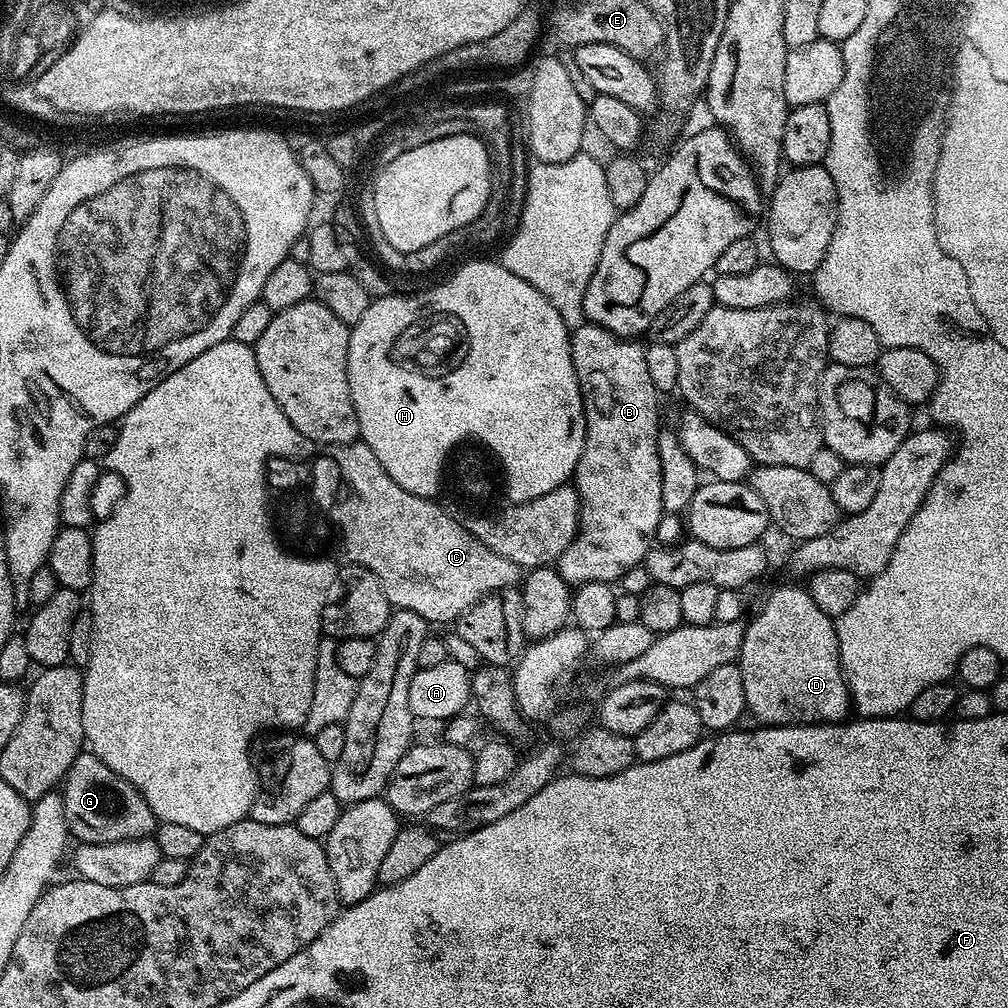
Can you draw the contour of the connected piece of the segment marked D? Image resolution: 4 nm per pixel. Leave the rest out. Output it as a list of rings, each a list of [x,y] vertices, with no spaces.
[[[784,584],[776,588],[764,600],[760,613],[751,621],[747,621],[744,629],[744,641],[740,647],[738,657],[740,673],[742,674],[742,690],[746,690],[747,711],[757,716],[759,723],[764,726],[783,726],[786,724],[839,724],[849,719],[848,712],[853,711],[852,695],[848,693],[848,684],[844,681],[844,672],[840,669],[840,651],[838,650],[838,638],[833,617],[822,614],[818,606],[814,606],[814,598],[810,598],[807,587],[791,588]]]

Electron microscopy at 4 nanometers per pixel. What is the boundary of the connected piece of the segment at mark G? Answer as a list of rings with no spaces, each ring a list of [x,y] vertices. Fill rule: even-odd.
[[[90,750],[81,751],[74,758],[62,781],[62,795],[66,806],[68,831],[77,836],[80,844],[122,842],[130,838],[152,836],[158,827],[154,810],[146,798],[126,778],[122,778]]]

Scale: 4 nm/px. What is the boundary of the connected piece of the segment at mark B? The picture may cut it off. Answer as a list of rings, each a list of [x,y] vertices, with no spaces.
[[[585,322],[580,328],[573,328],[570,332],[572,342],[572,365],[576,371],[578,378],[578,386],[580,393],[584,399],[584,417],[586,418],[586,434],[584,435],[584,449],[580,455],[580,461],[576,463],[576,471],[574,473],[574,487],[576,493],[580,495],[580,531],[576,533],[574,542],[570,542],[570,546],[566,546],[566,550],[560,556],[558,561],[558,571],[562,574],[562,578],[570,586],[579,586],[586,582],[606,582],[612,584],[619,581],[637,566],[645,563],[645,556],[657,543],[656,531],[658,530],[658,522],[665,516],[665,510],[662,506],[662,466],[658,458],[658,438],[662,431],[660,425],[660,408],[656,405],[658,393],[654,382],[650,382],[650,370],[646,370],[646,354],[644,353],[645,345],[637,342],[632,338],[616,336],[610,330],[606,330],[602,326],[591,322]]]

